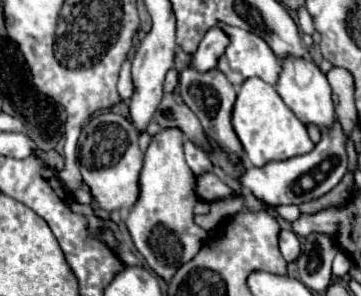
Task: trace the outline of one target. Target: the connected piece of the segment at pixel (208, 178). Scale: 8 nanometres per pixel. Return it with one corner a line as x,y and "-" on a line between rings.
206,173
202,177
198,177
198,183
196,183
196,193
202,201
216,201
216,199
226,199
232,195
232,189
222,181
218,179
214,173

